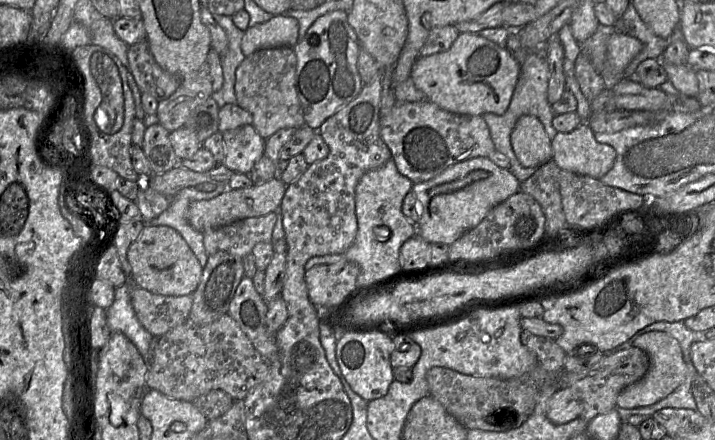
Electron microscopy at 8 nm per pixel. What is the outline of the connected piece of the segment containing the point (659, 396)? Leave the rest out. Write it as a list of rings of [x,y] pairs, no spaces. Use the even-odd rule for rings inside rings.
[[[652,331],[640,335],[633,342],[633,347],[641,349],[648,355],[650,365],[643,378],[626,387],[618,395],[616,405],[624,409],[646,407],[659,402],[685,381],[687,373],[679,342],[665,332]]]

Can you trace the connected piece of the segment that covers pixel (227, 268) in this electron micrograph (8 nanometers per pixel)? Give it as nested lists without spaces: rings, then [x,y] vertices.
[[[218,251],[208,256],[203,267],[200,282],[192,293],[193,304],[189,319],[196,325],[208,325],[228,313],[230,302],[236,288],[245,277],[242,258],[225,251]]]

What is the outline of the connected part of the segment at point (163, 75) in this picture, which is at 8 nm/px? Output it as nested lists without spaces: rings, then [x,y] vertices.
[[[146,39],[128,47],[127,59],[127,68],[141,93],[149,93],[158,101],[171,96],[182,82],[181,76],[174,75],[157,64]]]

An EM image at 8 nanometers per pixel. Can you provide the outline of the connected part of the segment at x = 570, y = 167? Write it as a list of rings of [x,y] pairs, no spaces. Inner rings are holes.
[[[581,123],[568,133],[558,132],[551,140],[552,160],[561,170],[600,179],[612,167],[615,149],[599,143],[588,123]]]

